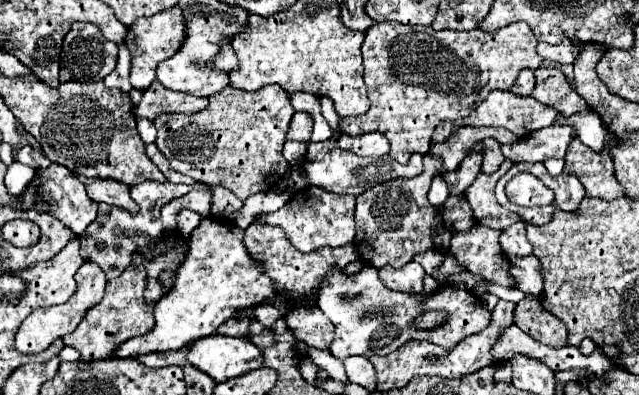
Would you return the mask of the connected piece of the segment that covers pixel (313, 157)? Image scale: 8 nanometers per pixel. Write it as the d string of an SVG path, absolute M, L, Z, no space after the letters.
M320 98L320 110L322 110L322 116L326 118L326 122L332 126L334 130L334 138L326 140L326 142L318 142L318 144L308 144L308 152L306 152L306 160L302 164L302 170L308 174L308 180L312 186L320 186L328 192L336 192L336 194L352 194L352 196L358 196L362 194L364 190L370 190L374 184L380 184L380 182L386 182L386 180L392 180L392 178L410 178L410 176L417 176L423 171L423 156L418 153L414 153L408 166L402 166L398 162L392 162L388 156L380 156L380 158L362 158L362 156L356 156L348 150L340 150L336 146L336 138L340 134L338 130L338 120L340 116L336 114L334 106L332 106L332 100L330 98Z

